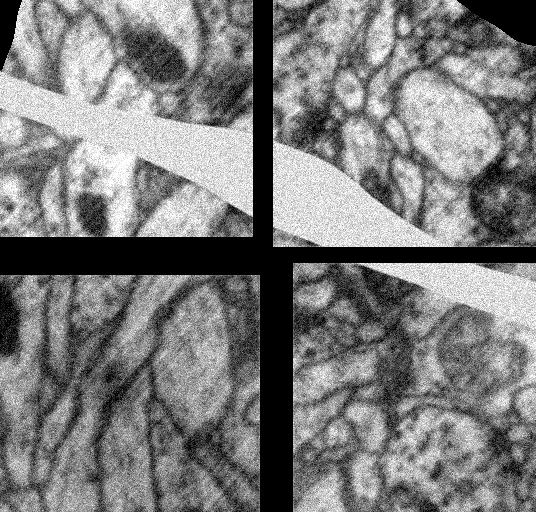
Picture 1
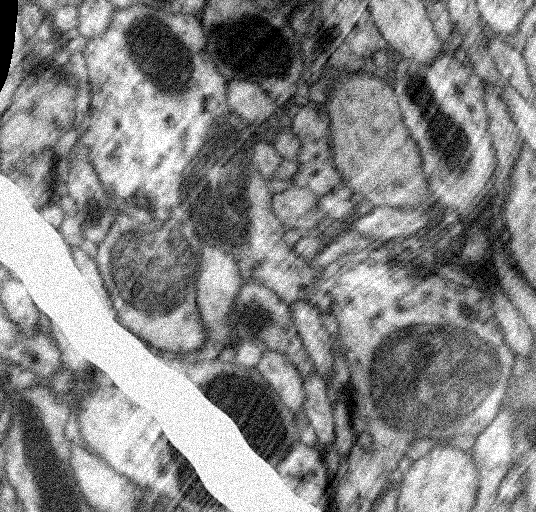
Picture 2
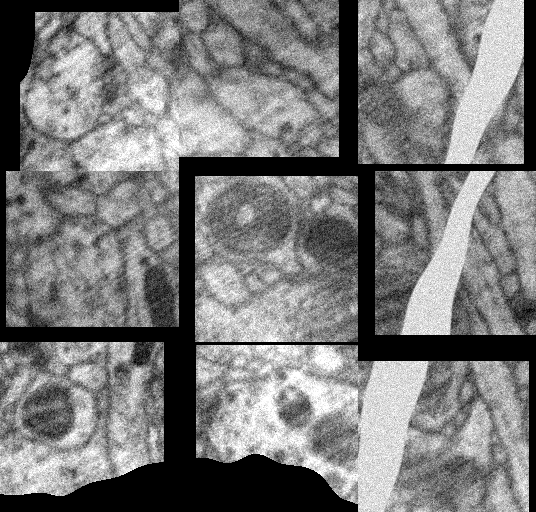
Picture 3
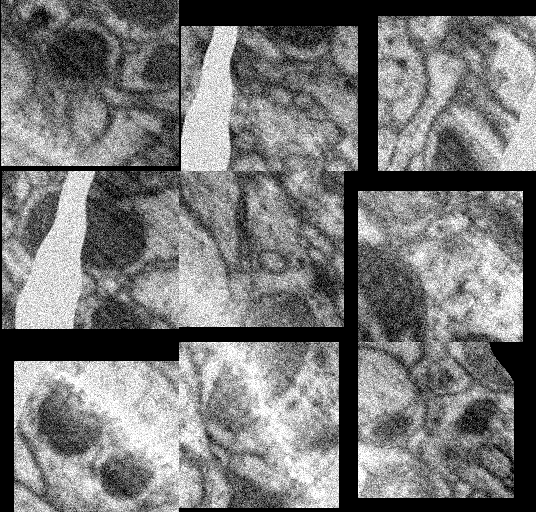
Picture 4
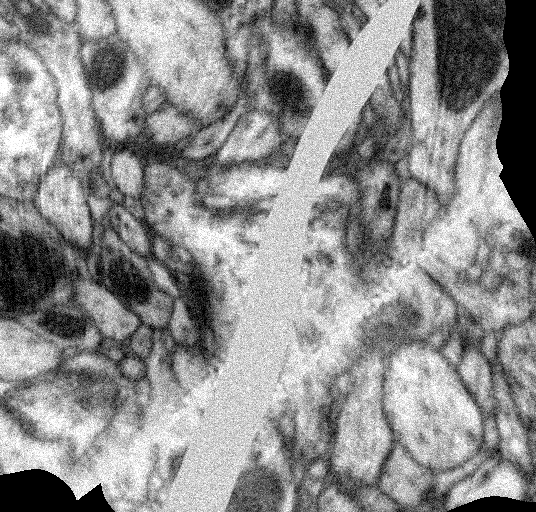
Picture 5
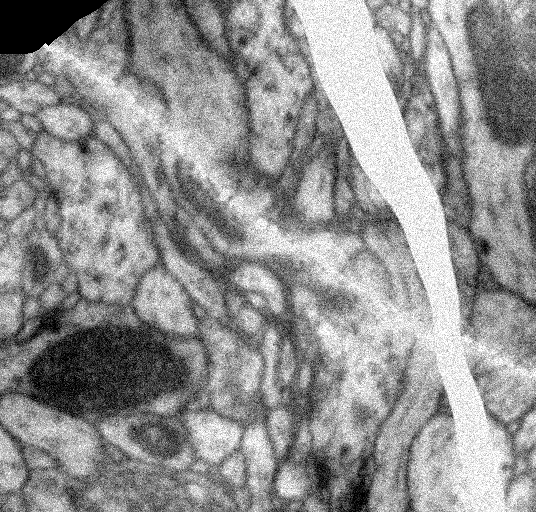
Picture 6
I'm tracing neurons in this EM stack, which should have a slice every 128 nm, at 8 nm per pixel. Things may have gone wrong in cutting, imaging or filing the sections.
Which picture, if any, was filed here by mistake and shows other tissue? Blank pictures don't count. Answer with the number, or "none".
3

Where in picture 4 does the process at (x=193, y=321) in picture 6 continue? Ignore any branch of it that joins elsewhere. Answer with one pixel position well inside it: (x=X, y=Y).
(x=352, y=51)

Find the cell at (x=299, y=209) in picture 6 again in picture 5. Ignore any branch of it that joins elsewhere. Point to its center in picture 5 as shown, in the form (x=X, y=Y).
(x=254, y=141)

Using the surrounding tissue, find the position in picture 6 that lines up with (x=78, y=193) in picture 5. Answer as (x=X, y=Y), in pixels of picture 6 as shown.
(x=192, y=307)

